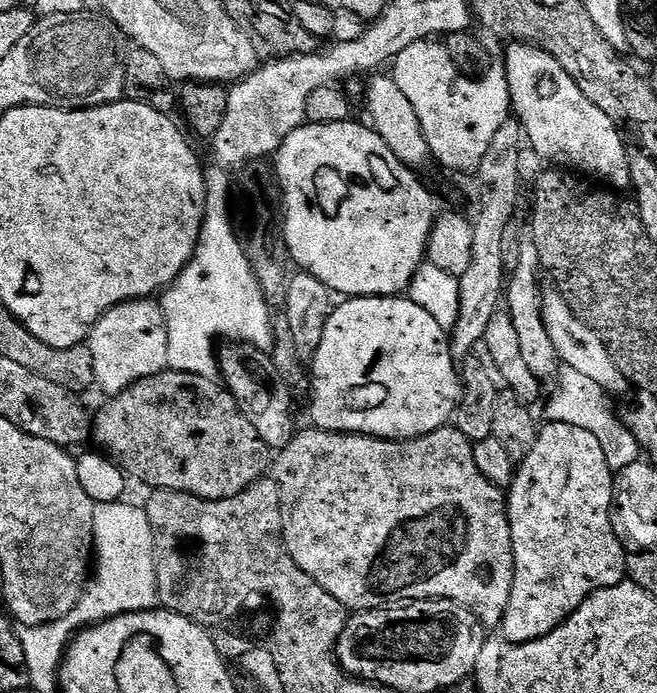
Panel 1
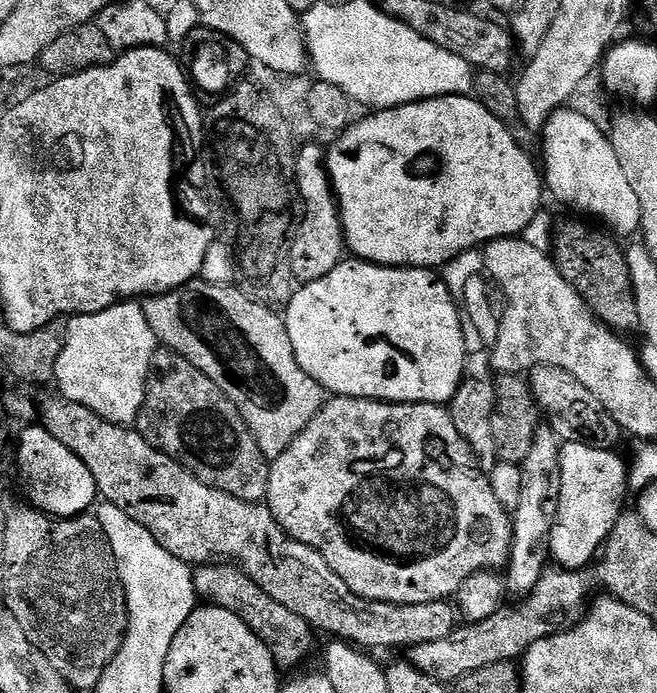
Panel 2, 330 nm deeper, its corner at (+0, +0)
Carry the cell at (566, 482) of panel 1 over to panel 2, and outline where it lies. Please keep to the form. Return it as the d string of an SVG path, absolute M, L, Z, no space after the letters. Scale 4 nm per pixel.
M588 442L563 445L560 454L560 501L547 546L551 559L553 556L559 567L583 570L597 559L598 553L608 543L608 535L625 511L624 495L630 492L628 470L626 460L611 447L593 446Z

